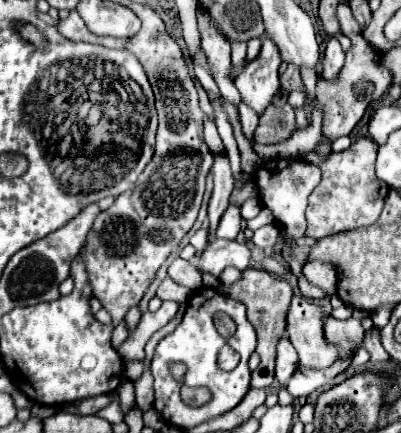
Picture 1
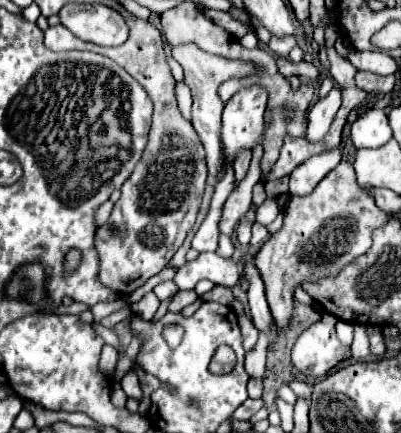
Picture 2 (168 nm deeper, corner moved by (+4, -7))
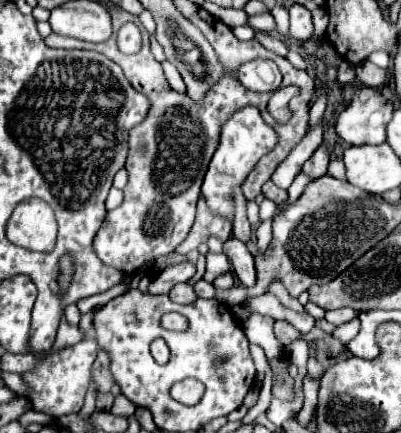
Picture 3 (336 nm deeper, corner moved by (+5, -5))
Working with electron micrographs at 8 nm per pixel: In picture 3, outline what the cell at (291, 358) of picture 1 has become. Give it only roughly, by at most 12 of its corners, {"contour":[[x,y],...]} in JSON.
{"contour":[[227,239],[223,253],[241,285],[255,285],[255,263],[245,243]]}

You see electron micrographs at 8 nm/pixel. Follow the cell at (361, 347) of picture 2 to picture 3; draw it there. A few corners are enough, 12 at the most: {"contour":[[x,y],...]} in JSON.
{"contour":[[359,319],[339,325],[333,335],[341,343],[359,335]]}

